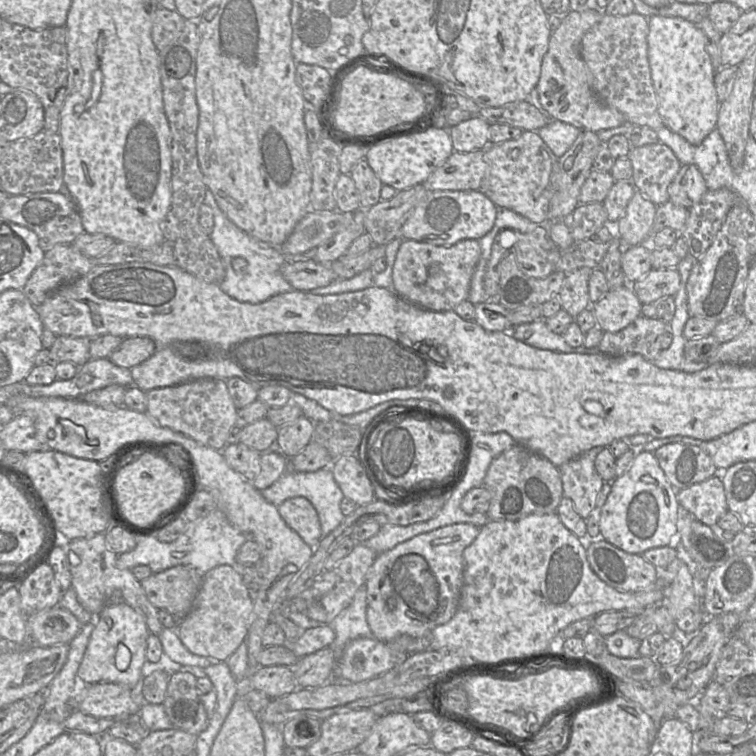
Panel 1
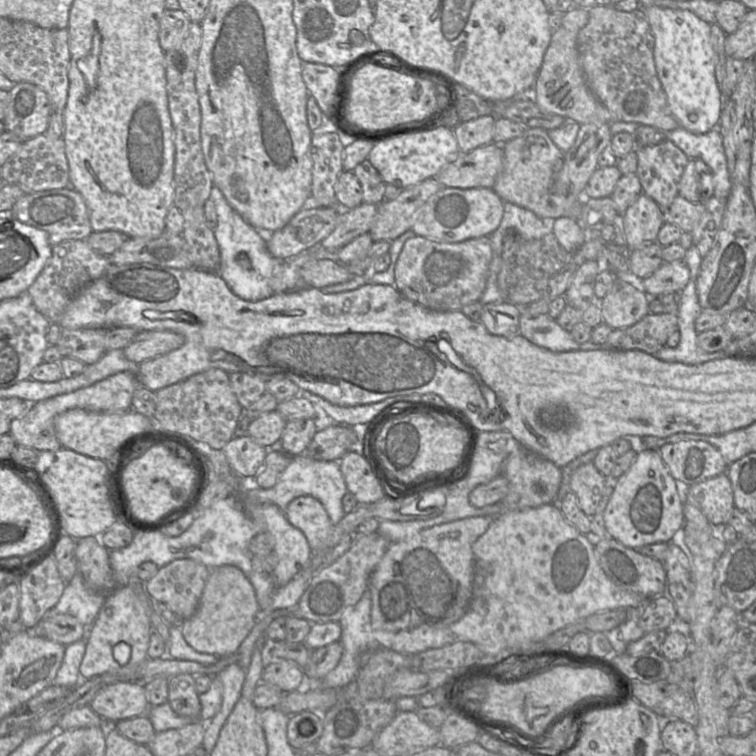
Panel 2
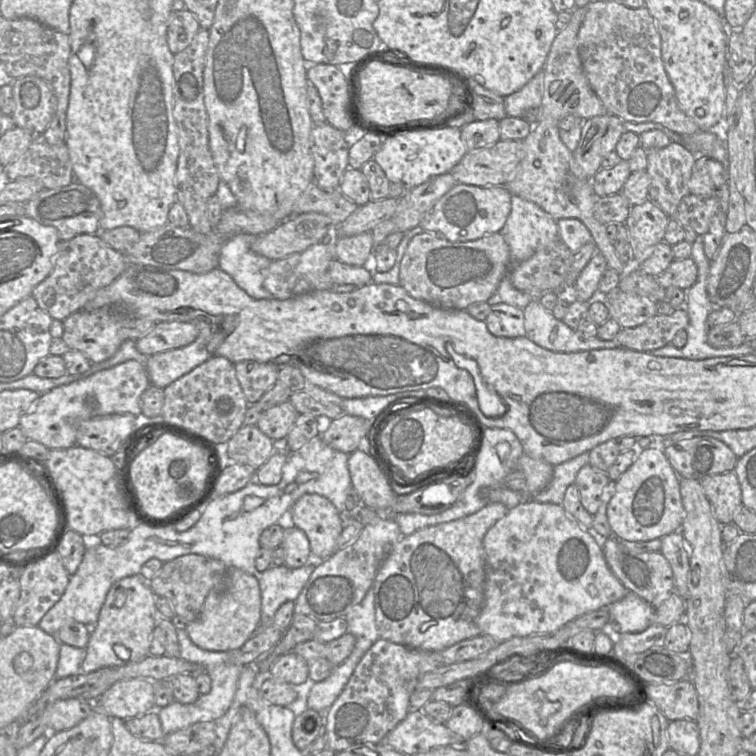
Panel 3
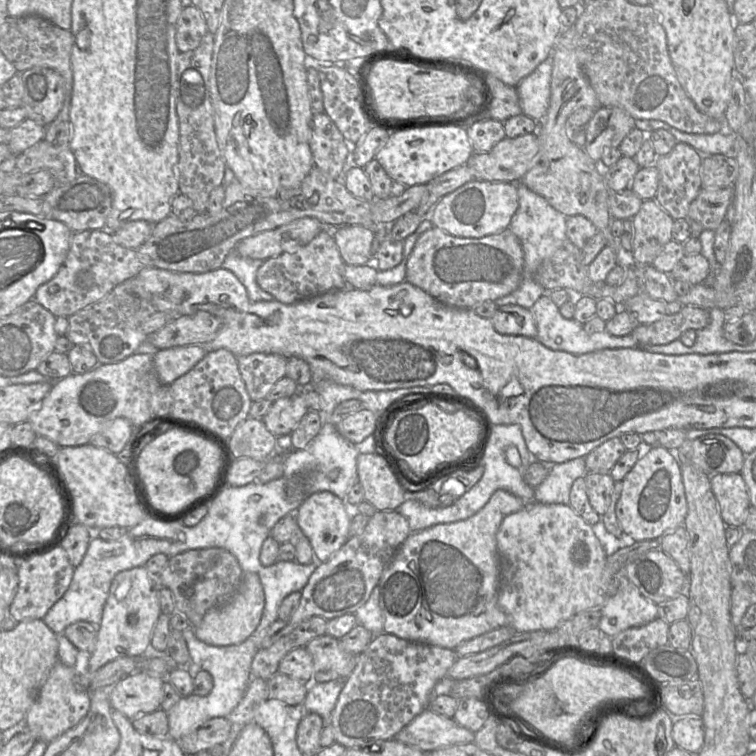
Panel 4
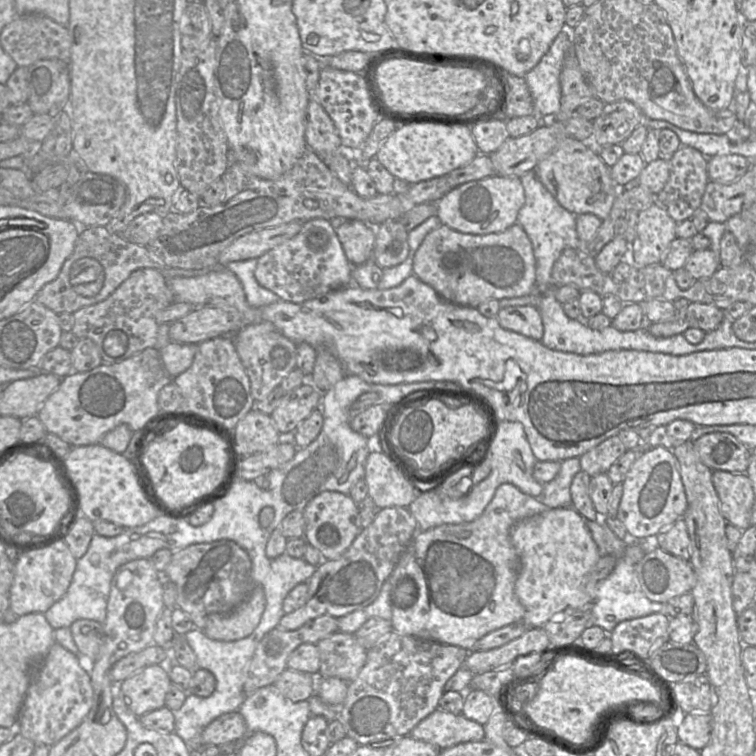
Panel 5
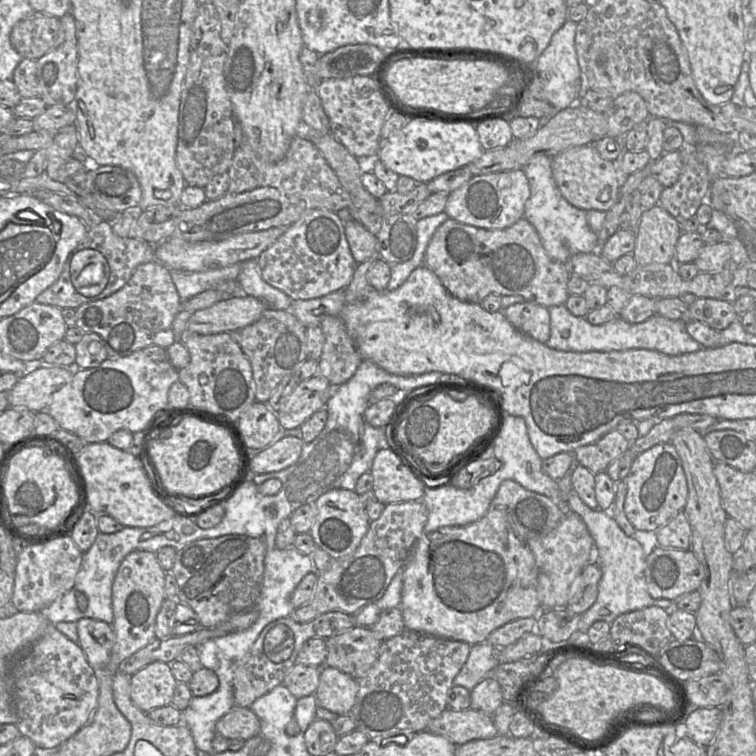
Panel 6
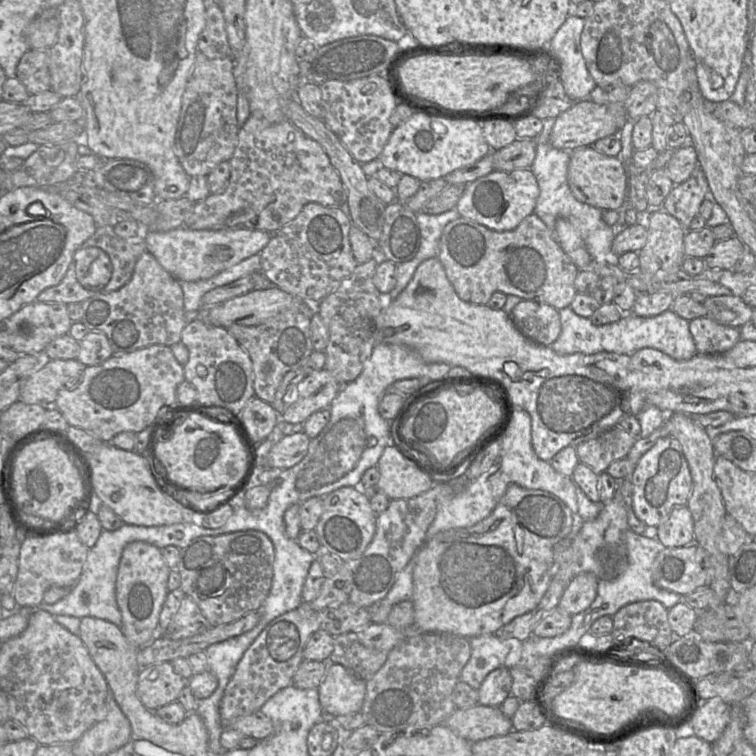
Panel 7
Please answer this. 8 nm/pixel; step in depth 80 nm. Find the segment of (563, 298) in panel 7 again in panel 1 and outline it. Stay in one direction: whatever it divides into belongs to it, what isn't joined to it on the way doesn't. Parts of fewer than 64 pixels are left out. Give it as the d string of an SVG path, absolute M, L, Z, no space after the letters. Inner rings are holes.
M466 239L451 246L403 240L393 266L393 290L403 299L430 311L452 311L468 299L471 279L481 255L478 240Z

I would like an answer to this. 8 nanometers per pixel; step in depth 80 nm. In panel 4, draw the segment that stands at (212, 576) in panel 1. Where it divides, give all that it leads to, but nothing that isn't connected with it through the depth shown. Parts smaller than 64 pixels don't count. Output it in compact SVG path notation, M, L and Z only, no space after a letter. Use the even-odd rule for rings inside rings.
M243 573L242 581L234 596L220 607L211 608L194 628L196 637L213 646L229 646L245 641L257 628L265 606L265 594L256 573Z

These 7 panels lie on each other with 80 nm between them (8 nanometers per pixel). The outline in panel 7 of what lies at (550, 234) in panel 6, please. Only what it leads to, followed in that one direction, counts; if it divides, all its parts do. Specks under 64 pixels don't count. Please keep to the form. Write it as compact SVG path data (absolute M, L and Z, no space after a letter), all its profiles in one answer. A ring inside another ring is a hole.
M546 118L545 120L543 129L536 138L536 157L530 167L540 189L533 213L553 232L558 218L568 219L579 232L591 258L595 262L606 262L615 238L615 229L603 221L603 210L579 202L573 196L567 179L571 151L559 150L551 145L550 136L555 119Z

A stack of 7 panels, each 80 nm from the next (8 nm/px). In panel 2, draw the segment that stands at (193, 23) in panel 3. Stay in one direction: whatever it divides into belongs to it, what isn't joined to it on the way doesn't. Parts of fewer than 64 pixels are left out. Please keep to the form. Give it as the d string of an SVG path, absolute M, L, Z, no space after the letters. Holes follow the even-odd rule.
M165 9L159 30L159 43L164 52L179 47L183 43L190 23L190 19L181 9Z

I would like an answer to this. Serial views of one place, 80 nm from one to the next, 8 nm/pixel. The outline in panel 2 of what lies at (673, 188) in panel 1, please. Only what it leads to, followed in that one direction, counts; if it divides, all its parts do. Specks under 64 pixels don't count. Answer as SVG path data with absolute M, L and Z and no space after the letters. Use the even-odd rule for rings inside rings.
M700 158L690 159L681 176L678 195L692 203L704 203L714 196L712 172Z

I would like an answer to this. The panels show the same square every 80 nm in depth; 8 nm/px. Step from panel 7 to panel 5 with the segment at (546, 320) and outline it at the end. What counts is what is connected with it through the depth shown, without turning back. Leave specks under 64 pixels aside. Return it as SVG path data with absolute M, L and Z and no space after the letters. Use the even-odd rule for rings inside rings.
M515 305L501 308L496 315L501 327L520 333L534 340L541 340L544 334L539 309L533 305Z

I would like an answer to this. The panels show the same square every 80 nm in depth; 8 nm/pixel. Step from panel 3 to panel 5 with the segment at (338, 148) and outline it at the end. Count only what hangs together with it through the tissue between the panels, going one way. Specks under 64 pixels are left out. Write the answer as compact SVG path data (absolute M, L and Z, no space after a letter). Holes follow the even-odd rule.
M316 99L308 103L305 140L308 148L322 160L342 145L333 121Z

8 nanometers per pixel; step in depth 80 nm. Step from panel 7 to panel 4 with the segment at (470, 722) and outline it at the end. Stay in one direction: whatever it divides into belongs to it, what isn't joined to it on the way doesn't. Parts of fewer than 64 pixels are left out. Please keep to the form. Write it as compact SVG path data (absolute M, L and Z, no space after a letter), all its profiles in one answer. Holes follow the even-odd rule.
M429 708L417 715L394 737L424 753L457 744L473 743L474 738L474 732L459 725L453 718Z

